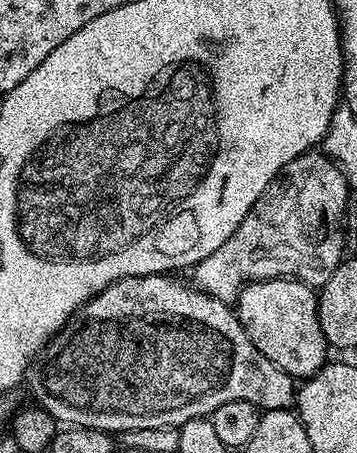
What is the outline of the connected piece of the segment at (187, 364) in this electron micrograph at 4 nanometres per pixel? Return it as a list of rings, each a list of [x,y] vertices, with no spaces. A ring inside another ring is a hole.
[[[151,274],[141,278],[123,278],[114,284],[110,284],[102,292],[98,292],[86,305],[80,307],[69,318],[68,323],[61,328],[48,341],[47,346],[32,359],[26,375],[26,386],[32,389],[35,405],[40,406],[57,423],[67,424],[69,427],[82,429],[96,429],[107,432],[119,432],[121,430],[137,430],[138,428],[162,428],[170,426],[179,428],[195,418],[207,418],[214,412],[214,408],[222,408],[222,404],[230,404],[230,400],[246,400],[246,404],[254,404],[257,410],[283,410],[291,407],[296,400],[297,383],[282,368],[270,364],[258,348],[250,340],[250,336],[244,331],[244,325],[236,317],[236,311],[229,303],[218,300],[214,296],[205,294],[195,285],[183,286],[179,277],[168,274]]]

